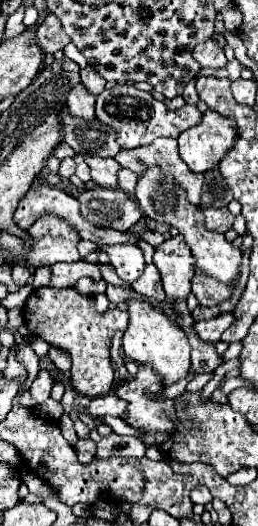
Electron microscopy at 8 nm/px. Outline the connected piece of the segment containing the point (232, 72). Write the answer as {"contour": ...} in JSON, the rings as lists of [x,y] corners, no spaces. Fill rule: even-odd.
{"contour":[[[230,61],[226,67],[222,67],[222,69],[200,69],[200,73],[198,73],[198,77],[228,77],[230,81],[234,81],[234,79],[238,79],[240,77],[240,71],[242,71],[242,65],[240,65],[240,61]]]}

